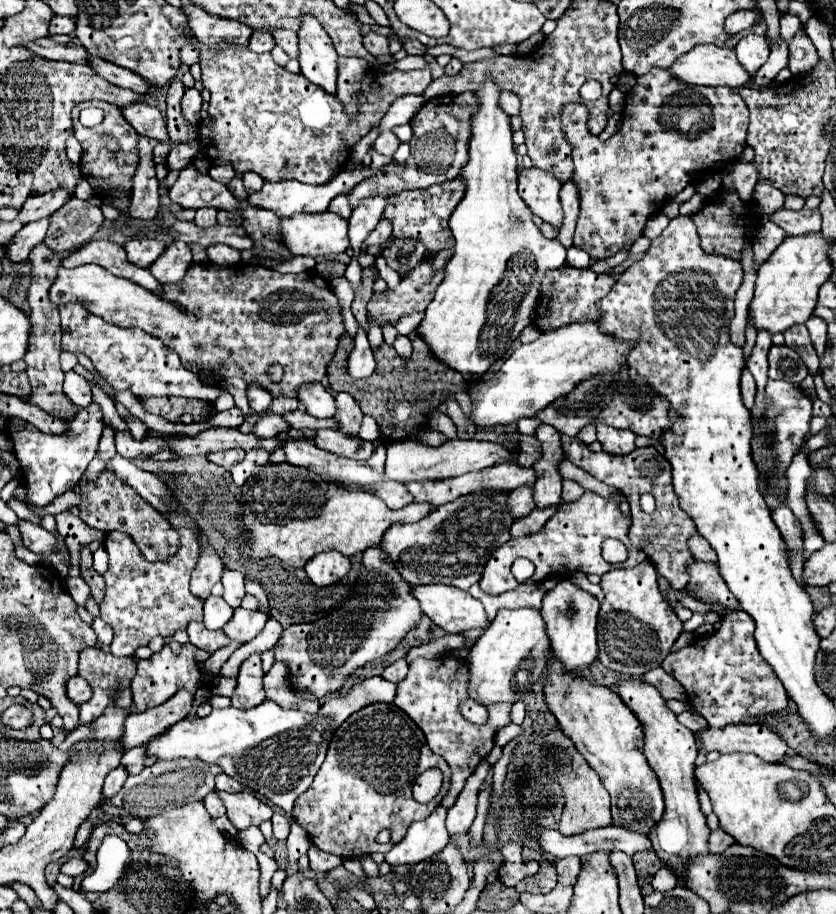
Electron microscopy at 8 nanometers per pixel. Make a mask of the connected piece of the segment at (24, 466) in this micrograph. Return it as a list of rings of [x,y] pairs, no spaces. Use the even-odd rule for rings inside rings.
[[[96,402],[80,410],[74,420],[66,420],[64,424],[68,426],[64,434],[44,434],[26,420],[20,418],[8,420],[8,436],[12,440],[14,454],[20,462],[20,470],[24,474],[28,490],[26,500],[34,506],[46,506],[56,496],[72,490],[80,480],[80,476],[84,474],[86,466],[98,452],[98,440],[104,430],[104,420],[100,406]]]

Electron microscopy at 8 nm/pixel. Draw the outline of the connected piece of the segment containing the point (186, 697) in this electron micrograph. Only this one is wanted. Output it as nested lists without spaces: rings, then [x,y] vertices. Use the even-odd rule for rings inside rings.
[[[180,690],[162,706],[156,706],[140,714],[130,714],[124,724],[124,738],[122,738],[124,750],[150,742],[154,736],[162,734],[166,728],[186,718],[190,714],[192,702],[194,694],[190,694],[188,690]]]

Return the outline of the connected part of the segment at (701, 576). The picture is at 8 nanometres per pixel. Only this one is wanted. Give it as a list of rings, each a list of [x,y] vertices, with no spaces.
[[[692,562],[688,572],[690,572],[690,584],[686,588],[694,592],[702,602],[722,604],[734,610],[738,608],[738,600],[732,598],[732,592],[720,578],[716,566],[704,562]]]

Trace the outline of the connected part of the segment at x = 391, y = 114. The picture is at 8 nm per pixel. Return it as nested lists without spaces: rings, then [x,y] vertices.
[[[414,94],[400,96],[400,98],[390,106],[390,110],[384,114],[384,120],[382,120],[380,128],[382,128],[382,130],[390,130],[392,126],[408,124],[408,122],[412,120],[412,116],[422,108],[424,102],[426,102],[424,96],[414,96]]]

